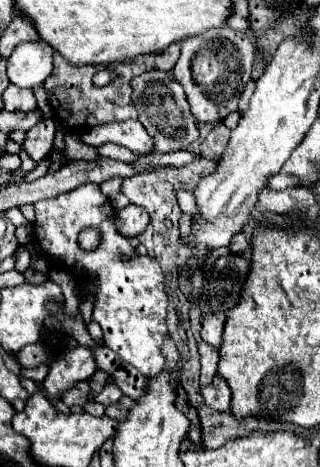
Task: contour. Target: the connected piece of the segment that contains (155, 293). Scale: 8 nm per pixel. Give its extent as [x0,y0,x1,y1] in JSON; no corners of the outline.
[35,183,169,377]

